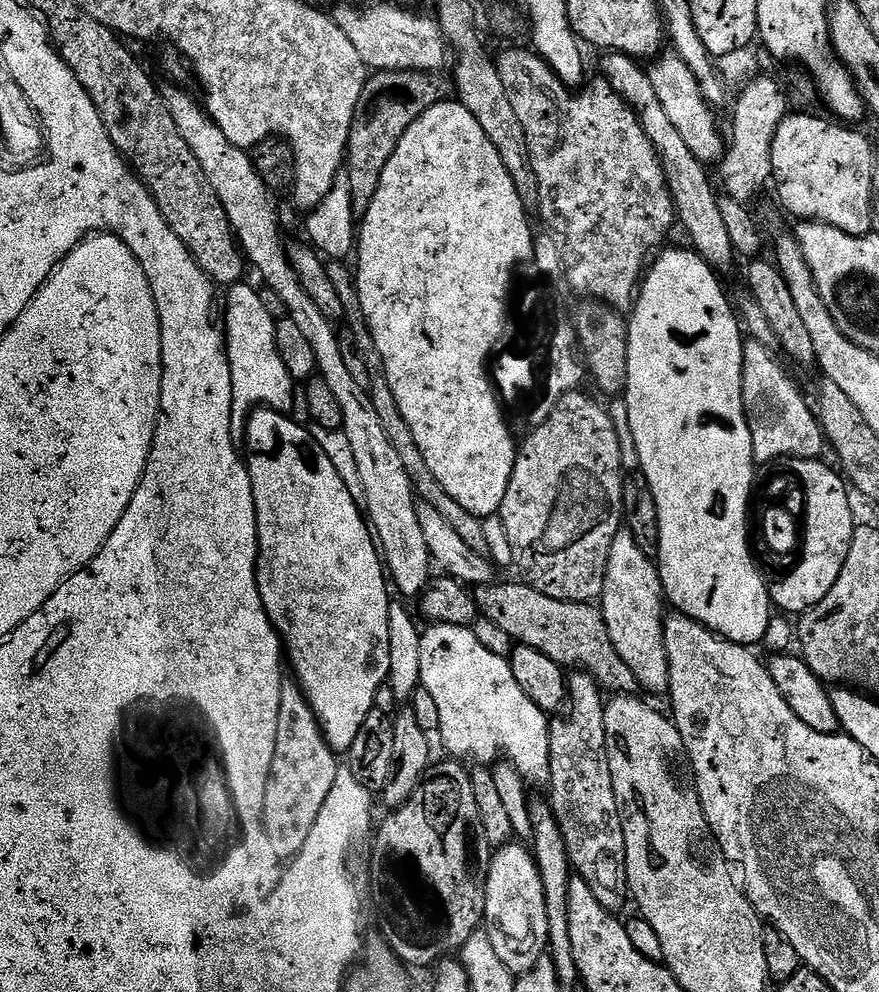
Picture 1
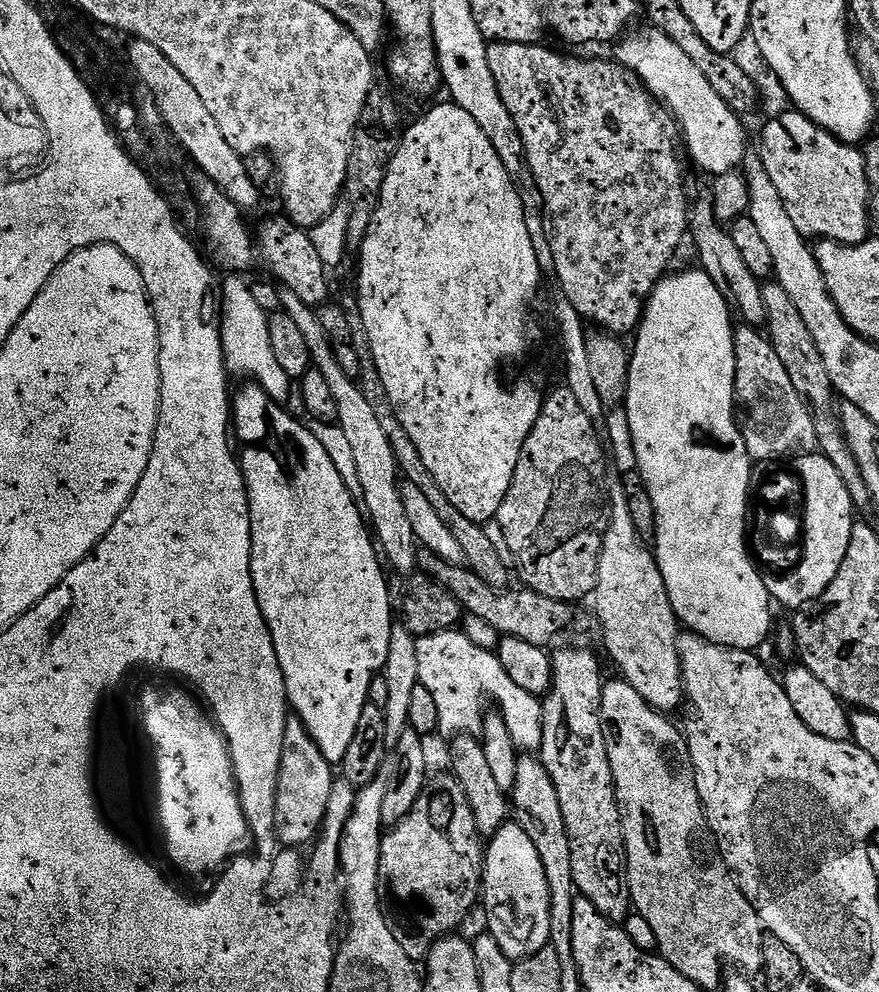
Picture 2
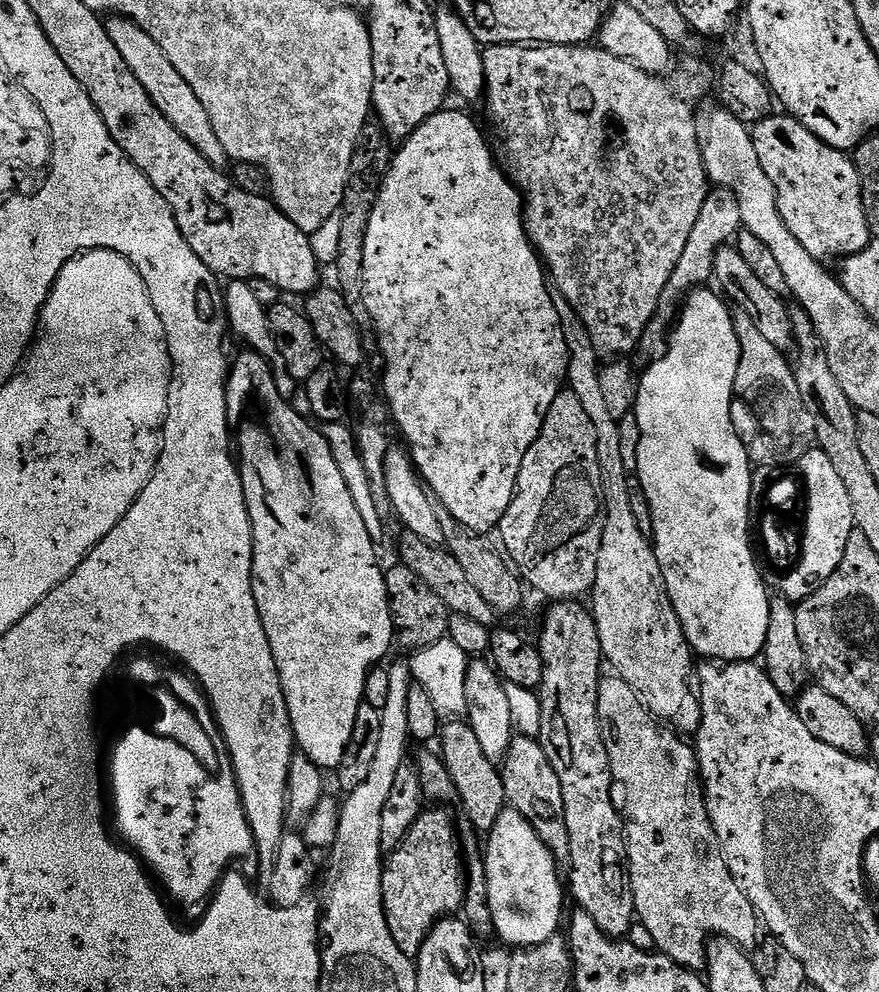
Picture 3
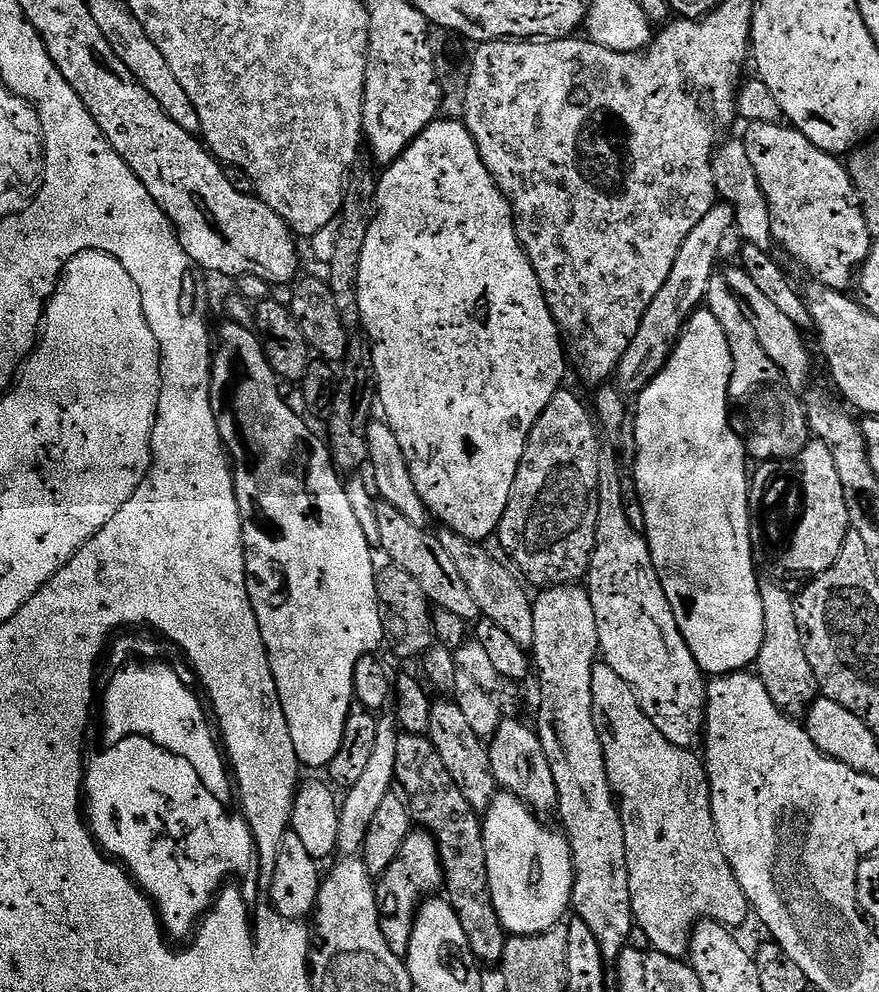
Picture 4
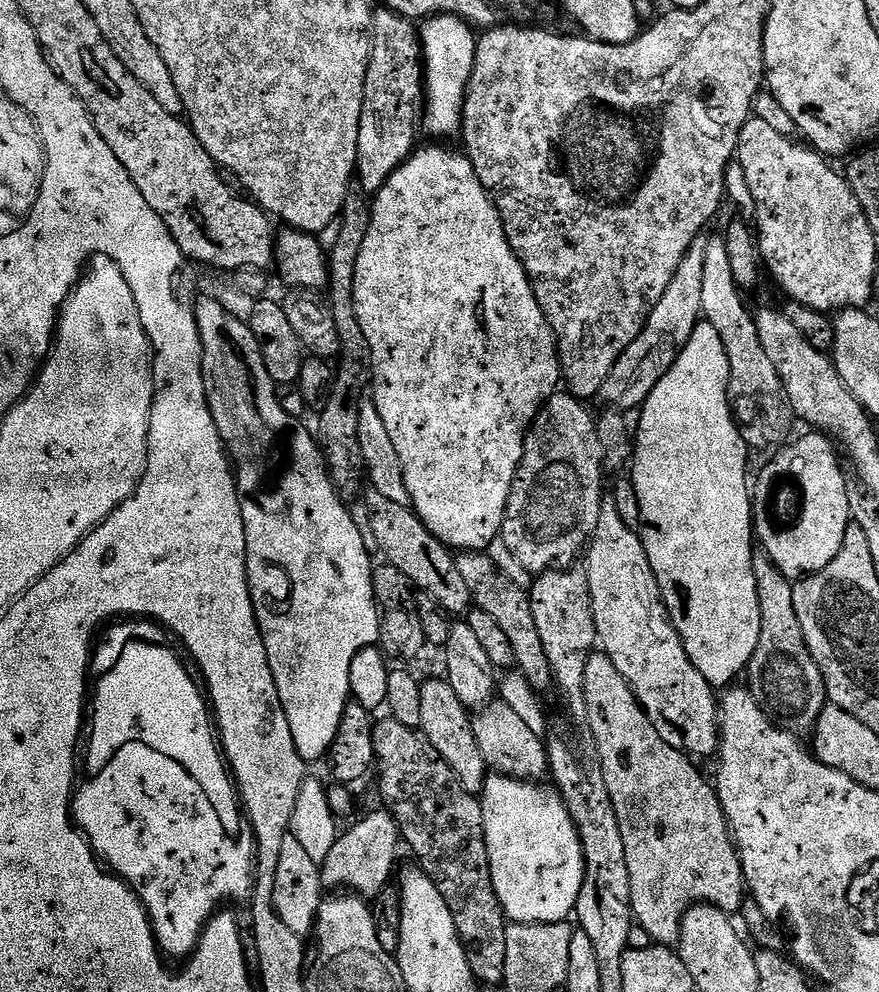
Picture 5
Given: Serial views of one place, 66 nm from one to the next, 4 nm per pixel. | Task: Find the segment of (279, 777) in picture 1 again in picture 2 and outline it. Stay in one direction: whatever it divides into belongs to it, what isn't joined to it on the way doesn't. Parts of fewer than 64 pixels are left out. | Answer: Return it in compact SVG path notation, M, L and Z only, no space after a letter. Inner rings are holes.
M290 718L286 722L286 732L282 742L282 760L278 766L278 776L280 780L280 804L276 804L276 824L280 824L278 838L285 848L299 849L302 844L311 845L317 839L318 833L324 822L324 815L328 813L328 803L330 802L330 790L334 783L333 765L322 758L322 752L310 738L306 726L301 720Z

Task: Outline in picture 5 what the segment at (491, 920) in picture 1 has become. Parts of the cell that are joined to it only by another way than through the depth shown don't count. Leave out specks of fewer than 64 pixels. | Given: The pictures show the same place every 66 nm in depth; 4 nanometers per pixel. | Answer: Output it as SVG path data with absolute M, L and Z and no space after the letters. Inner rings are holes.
M499 774L489 775L484 782L484 791L479 793L478 799L482 806L482 818L484 819L484 837L486 838L486 850L488 851L488 861L490 862L490 874L492 875L492 885L498 894L498 902L502 906L505 917L513 924L559 924L567 921L576 911L578 894L582 890L584 881L584 851L580 835L576 829L576 823L570 818L568 807L565 806L563 798L555 787L548 789L540 788L539 783L516 780L512 776L502 776Z

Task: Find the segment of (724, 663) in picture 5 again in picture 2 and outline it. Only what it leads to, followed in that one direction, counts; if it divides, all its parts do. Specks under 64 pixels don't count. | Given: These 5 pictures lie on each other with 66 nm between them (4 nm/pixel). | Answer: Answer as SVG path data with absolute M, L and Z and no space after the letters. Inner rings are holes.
M703 270L696 272L680 272L677 276L665 275L664 279L656 285L648 304L644 308L644 317L640 319L640 326L634 333L636 345L630 348L632 361L630 362L630 382L628 383L628 432L627 435L633 442L634 453L637 454L636 471L640 473L642 482L650 494L650 502L654 502L654 514L656 515L656 543L654 555L658 562L658 570L662 570L662 578L666 582L666 594L670 594L670 606L674 610L677 621L687 631L696 632L702 638L706 638L712 644L737 648L743 652L751 652L759 649L759 644L764 639L769 639L773 631L772 608L773 601L768 595L768 588L760 577L760 570L753 562L746 529L750 519L748 515L748 487L754 471L754 461L746 450L746 442L741 425L736 424L736 412L738 401L736 398L736 328L732 324L733 313L724 295L710 282L710 278Z

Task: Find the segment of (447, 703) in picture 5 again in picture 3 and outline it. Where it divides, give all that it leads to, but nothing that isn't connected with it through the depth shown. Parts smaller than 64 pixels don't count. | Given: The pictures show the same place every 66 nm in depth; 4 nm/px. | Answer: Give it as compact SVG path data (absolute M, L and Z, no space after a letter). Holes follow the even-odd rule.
M452 718L447 721L439 729L438 755L444 761L446 770L450 774L450 778L454 782L457 790L463 789L464 784L476 788L480 784L480 780L484 780L484 784L488 788L492 788L492 792L464 792L461 791L458 796L458 804L464 807L464 816L469 820L471 827L477 833L487 834L492 831L494 822L498 820L498 814L504 812L506 801L504 799L504 788L500 785L495 775L488 776L490 765L486 758L485 752L482 751L482 745L478 743L478 737L475 736L474 730L463 719Z

